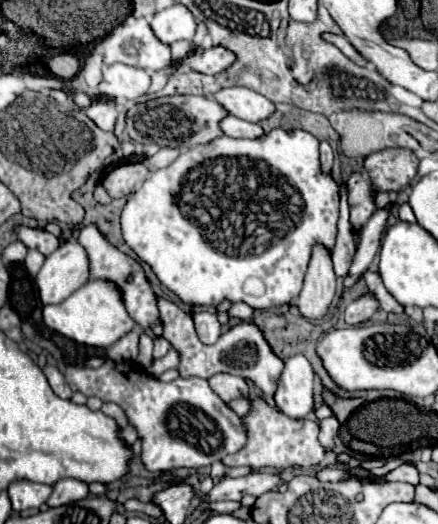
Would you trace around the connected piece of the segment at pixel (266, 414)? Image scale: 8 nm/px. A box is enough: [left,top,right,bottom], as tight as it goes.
[222,397,324,467]

